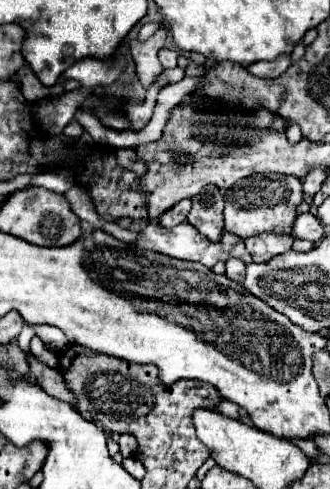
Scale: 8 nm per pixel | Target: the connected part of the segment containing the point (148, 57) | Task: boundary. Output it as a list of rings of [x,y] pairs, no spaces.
[[[156,30],[148,40],[144,40],[144,42],[136,40],[130,46],[132,58],[136,62],[136,74],[144,88],[150,88],[150,84],[162,72],[162,64],[158,60],[158,50],[164,46],[166,36],[168,36],[166,30]]]

